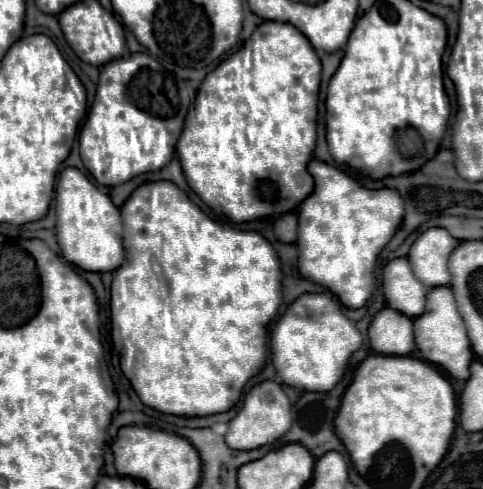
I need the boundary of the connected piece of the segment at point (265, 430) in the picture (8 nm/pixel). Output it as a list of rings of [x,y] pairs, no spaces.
[[[266,380],[258,386],[254,386],[244,400],[242,410],[230,420],[228,432],[226,432],[226,444],[232,450],[256,450],[266,444],[274,444],[280,436],[284,436],[290,430],[292,416],[288,414],[290,400],[282,392],[282,386],[276,380]]]

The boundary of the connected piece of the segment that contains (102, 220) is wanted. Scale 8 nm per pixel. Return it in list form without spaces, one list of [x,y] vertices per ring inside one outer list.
[[[64,168],[56,184],[56,240],[66,262],[86,272],[112,272],[124,262],[122,218],[112,200],[78,168]]]

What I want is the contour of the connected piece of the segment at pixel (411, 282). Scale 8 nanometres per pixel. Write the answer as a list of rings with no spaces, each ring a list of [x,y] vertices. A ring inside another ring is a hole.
[[[396,258],[384,266],[382,288],[390,308],[416,318],[424,314],[428,290],[412,274],[408,258]]]

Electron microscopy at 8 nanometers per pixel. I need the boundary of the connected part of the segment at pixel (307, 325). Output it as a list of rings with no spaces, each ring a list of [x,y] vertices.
[[[302,294],[272,328],[272,362],[276,376],[304,392],[328,392],[344,376],[350,356],[362,346],[362,336],[330,294]]]

